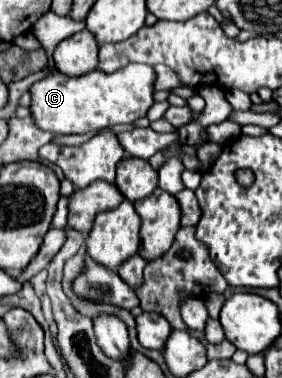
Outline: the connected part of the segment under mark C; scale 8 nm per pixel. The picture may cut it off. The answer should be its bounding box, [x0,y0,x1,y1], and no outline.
[28,63,154,135]

